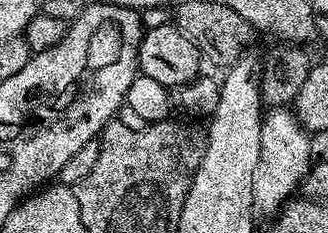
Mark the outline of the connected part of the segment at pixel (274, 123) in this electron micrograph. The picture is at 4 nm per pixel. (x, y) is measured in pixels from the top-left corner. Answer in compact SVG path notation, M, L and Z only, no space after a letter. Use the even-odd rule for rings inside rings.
M274 108L263 117L260 128L260 160L252 176L252 200L259 215L277 215L295 197L312 165L311 135L290 108ZM295 190L295 194L294 194Z

